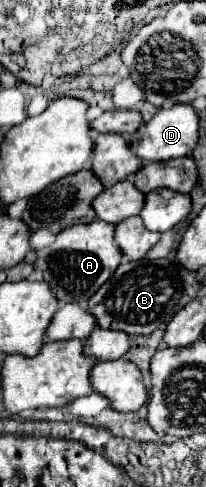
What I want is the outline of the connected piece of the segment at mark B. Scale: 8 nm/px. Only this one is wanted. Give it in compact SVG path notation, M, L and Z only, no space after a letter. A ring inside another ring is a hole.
M139 259L139 261L127 261L117 267L115 275L89 299L87 309L97 317L97 325L101 329L117 329L127 331L129 335L151 335L155 329L167 325L171 317L175 315L175 307L183 295L183 279L179 275L179 269L169 259Z

